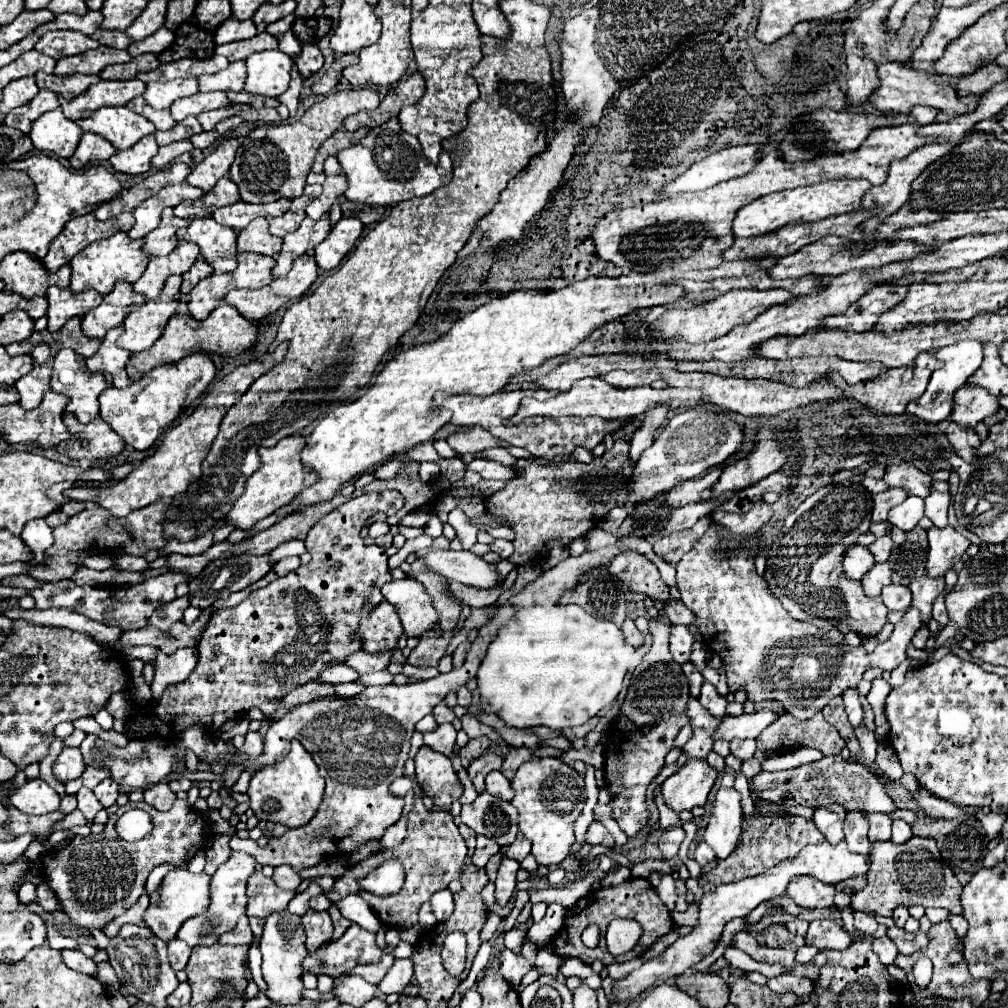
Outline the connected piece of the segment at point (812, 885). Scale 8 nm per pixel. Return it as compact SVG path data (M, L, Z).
M798 876L790 882L786 894L802 908L832 908L836 886L824 884L812 876Z

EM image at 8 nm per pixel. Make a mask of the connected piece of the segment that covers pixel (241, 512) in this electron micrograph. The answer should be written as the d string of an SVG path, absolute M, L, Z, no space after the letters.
M288 436L272 448L260 448L262 466L246 480L244 494L234 502L234 506L226 514L224 522L232 524L234 528L240 528L240 530L250 530L258 520L262 520L262 518L274 514L278 508L286 506L296 496L296 492L302 492L302 488L308 488L310 484L314 484L318 480L318 476L314 476L314 472L306 470L298 460L304 444L306 444L304 436Z

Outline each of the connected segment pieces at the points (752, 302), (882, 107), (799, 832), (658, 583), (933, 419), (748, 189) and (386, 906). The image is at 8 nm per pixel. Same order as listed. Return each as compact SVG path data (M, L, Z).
M732 290L726 296L720 296L718 300L706 302L706 304L698 304L698 306L688 308L688 310L670 308L658 320L654 320L650 324L650 328L660 330L660 338L664 338L664 340L674 338L674 336L682 336L690 344L708 342L708 340L714 340L714 338L720 338L720 336L728 334L738 324L746 324L746 322L754 320L756 316L766 312L770 306L786 304L786 302L794 300L792 294L788 294L788 292L784 292L784 294L786 296L766 296L766 292L760 292L760 290Z
M884 62L878 64L878 78L880 78L880 86L870 94L868 102L880 110L880 112L902 112L902 114L910 114L912 108L916 104L924 104L924 106L934 106L938 108L938 120L946 122L958 114L966 114L970 110L976 108L978 98L976 96L966 96L966 98L958 98L952 84L932 72L926 70L914 70L908 66L902 66L898 62Z
M754 814L750 818L744 818L742 832L744 834L742 834L740 848L734 850L726 860L720 860L720 864L704 876L706 882L712 882L718 886L728 882L738 882L746 876L758 876L784 860L792 860L807 844L824 842L822 832L812 824L812 820L806 820L806 818L784 820L784 818L760 818Z
M626 548L618 556L614 556L608 564L608 572L618 576L630 590L644 594L652 600L666 602L670 598L668 586L660 578L660 572L654 562L650 562L634 548Z
M962 340L962 342L956 342L952 346L946 346L946 348L940 348L936 352L936 356L940 360L944 360L944 368L940 370L934 370L934 376L930 378L930 384L926 388L926 392L918 398L918 400L912 400L906 408L906 412L910 412L912 416L920 418L922 422L928 422L928 424L938 424L942 420L946 420L954 408L954 392L964 386L968 382L968 378L978 370L978 366L982 364L982 356L984 356L984 344L978 342L978 340Z
M902 124L902 126L894 126L894 128L878 128L878 132L872 132L866 138L866 144L862 144L862 148L858 148L858 152L846 152L842 156L820 156L818 160L810 160L810 164L786 164L782 160L782 156L778 156L778 150L766 154L760 162L758 168L754 168L754 172L748 172L746 176L738 178L738 180L726 180L726 184L716 184L712 188L706 188L702 192L690 192L690 194L678 194L666 200L658 200L658 202L650 202L650 204L642 204L642 206L634 206L634 208L624 208L624 210L614 210L608 212L606 216L602 216L592 232L592 240L596 244L596 254L598 258L612 262L614 266L620 268L630 268L636 272L654 272L658 270L664 262L676 262L676 260L690 260L692 268L718 268L722 264L722 250L730 248L730 244L734 242L734 234L732 234L732 220L736 216L736 212L746 206L748 202L766 196L770 192L780 192L780 190L788 190L788 188L798 188L798 186L810 186L822 180L836 180L836 178L864 178L870 184L882 184L886 180L888 174L888 166L894 158L902 158L908 156L914 148L926 144L926 140L916 136L918 124Z
M414 798L412 808L408 812L408 836L396 846L388 848L384 852L372 854L366 860L358 862L352 868L346 868L346 872L334 880L334 886L326 892L326 896L332 902L338 902L346 898L348 894L362 894L358 888L358 876L364 876L374 864L382 864L382 860L398 856L402 864L406 864L406 884L400 894L394 894L392 898L374 898L366 894L366 902L370 908L378 914L380 922L388 928L414 928L418 926L418 910L424 902L432 898L434 892L448 888L452 880L458 880L462 876L464 858L466 858L466 842L458 832L458 826L454 824L454 818L446 810L426 810L422 804L422 798Z

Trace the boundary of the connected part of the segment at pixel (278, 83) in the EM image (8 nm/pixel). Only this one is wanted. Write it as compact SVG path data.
M280 50L256 52L246 60L248 78L244 90L262 96L280 96L290 82L290 56Z

